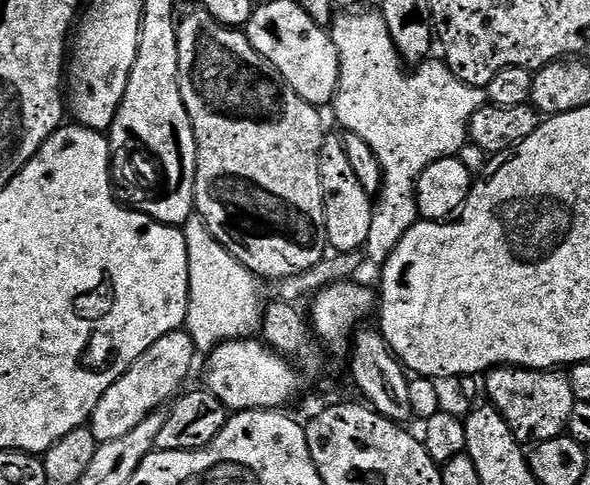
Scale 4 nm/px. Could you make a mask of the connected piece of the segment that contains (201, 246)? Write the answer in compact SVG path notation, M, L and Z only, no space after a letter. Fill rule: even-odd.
M199 217L184 222L188 254L188 321L186 330L197 352L213 351L219 343L255 336L262 327L261 280L238 261L206 229Z

